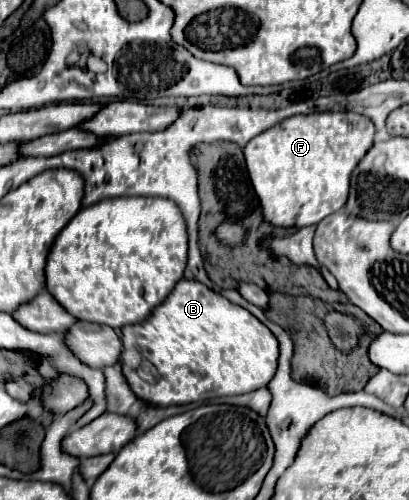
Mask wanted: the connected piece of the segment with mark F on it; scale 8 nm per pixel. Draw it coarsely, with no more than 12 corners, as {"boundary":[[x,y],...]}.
{"boundary":[[292,115],[244,157],[264,219],[306,227],[342,209],[374,123]]}

